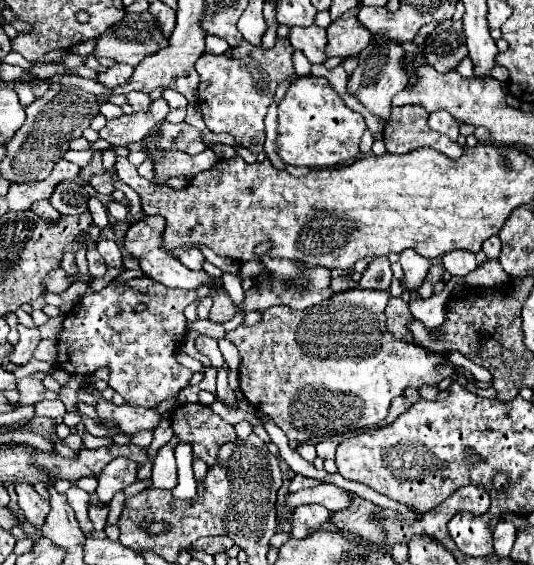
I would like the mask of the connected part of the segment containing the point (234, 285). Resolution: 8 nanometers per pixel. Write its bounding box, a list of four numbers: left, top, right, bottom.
[222,273,244,305]

